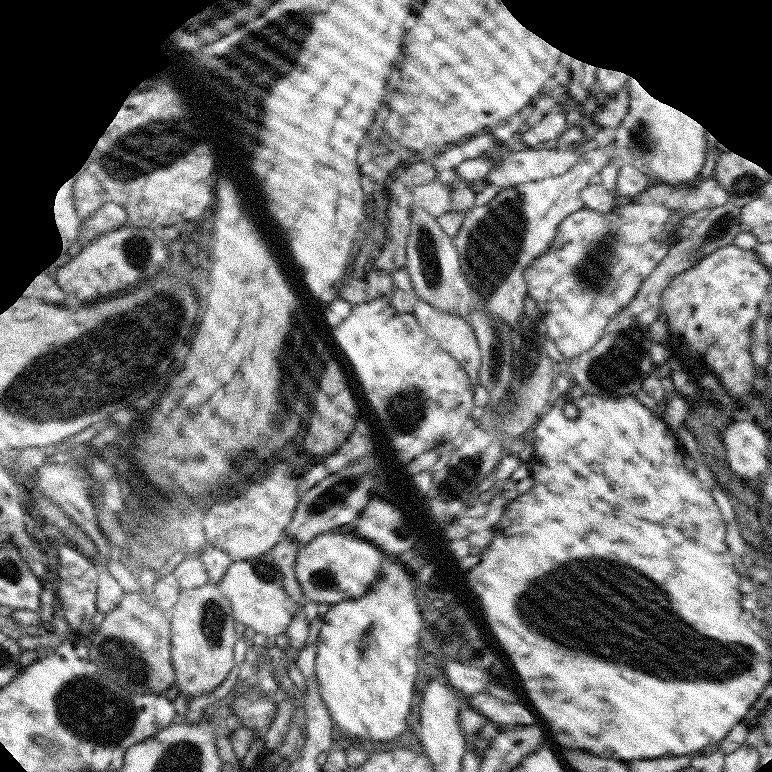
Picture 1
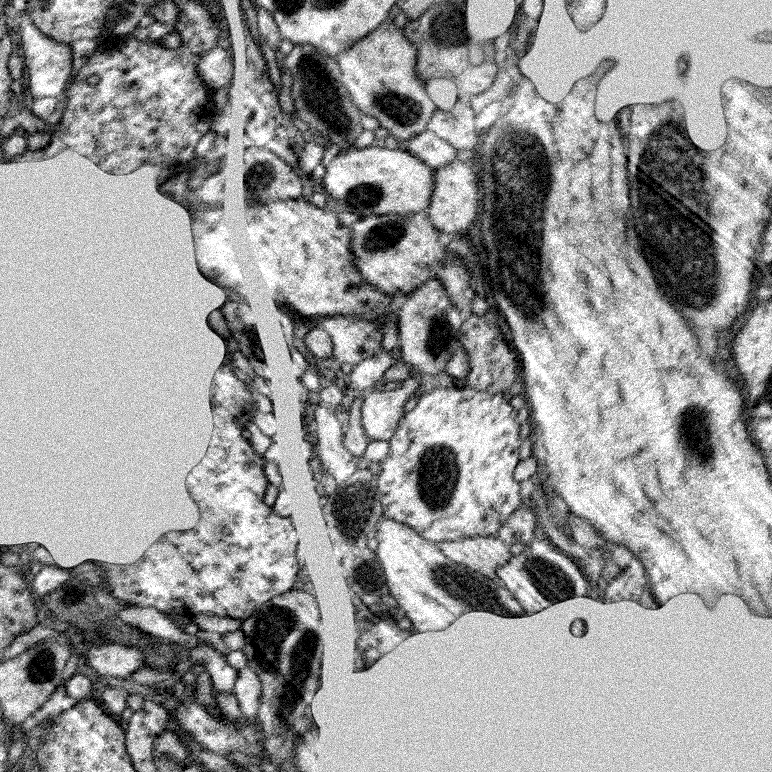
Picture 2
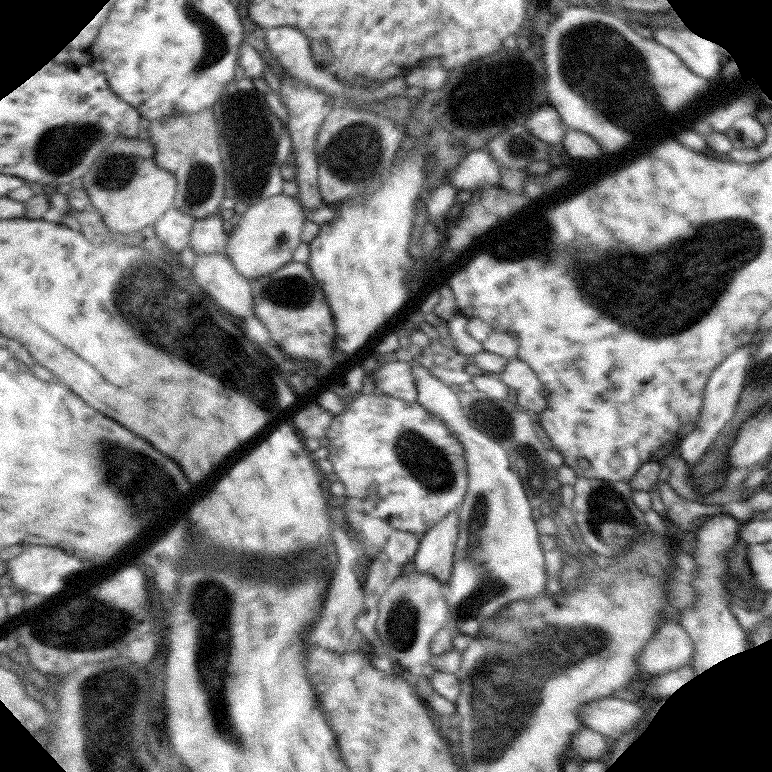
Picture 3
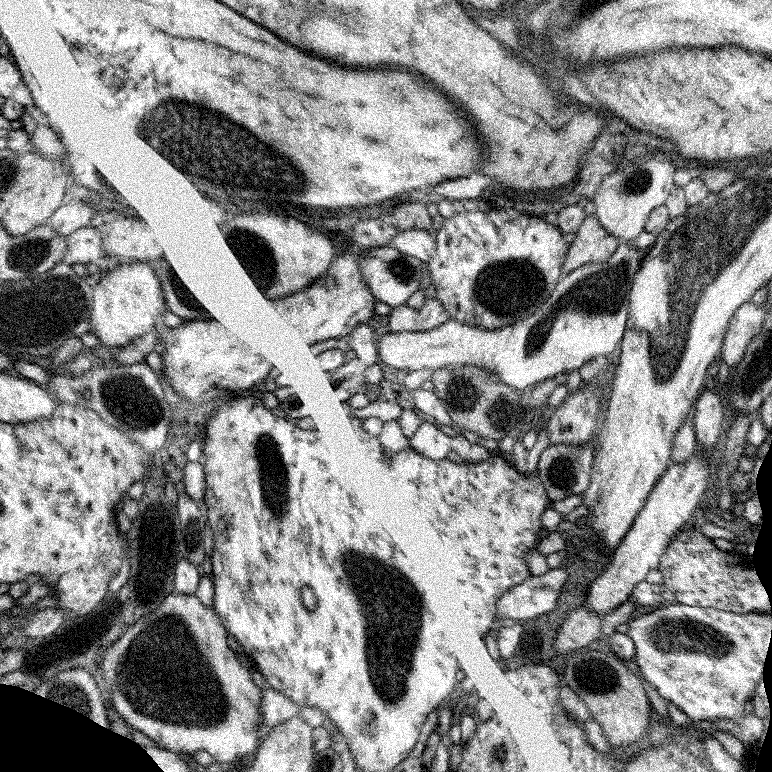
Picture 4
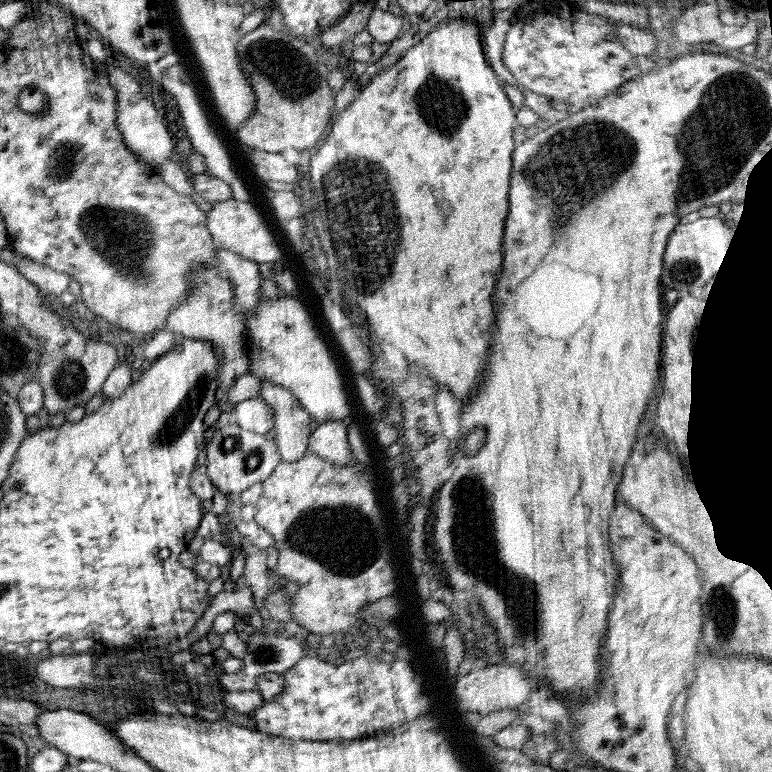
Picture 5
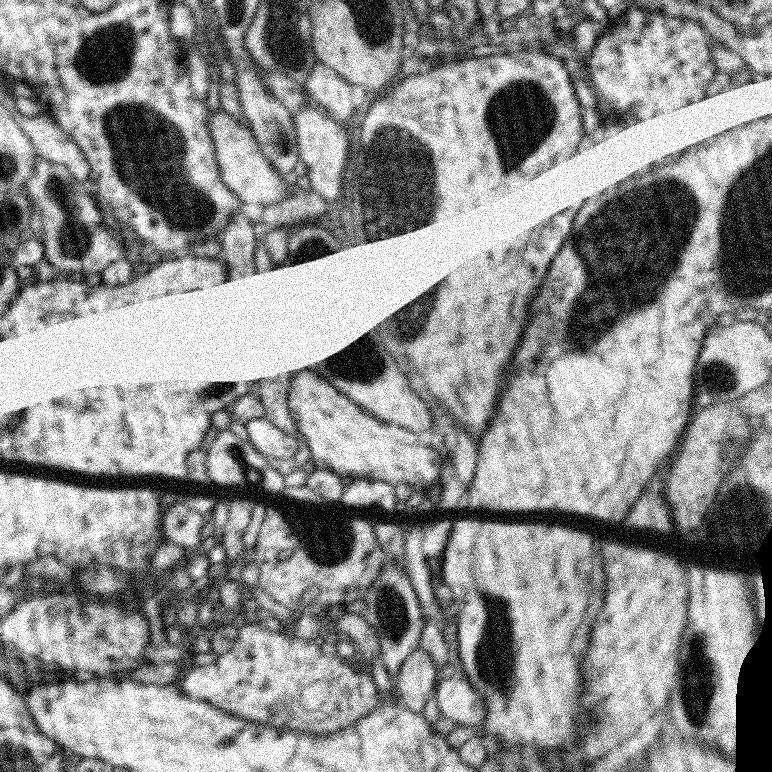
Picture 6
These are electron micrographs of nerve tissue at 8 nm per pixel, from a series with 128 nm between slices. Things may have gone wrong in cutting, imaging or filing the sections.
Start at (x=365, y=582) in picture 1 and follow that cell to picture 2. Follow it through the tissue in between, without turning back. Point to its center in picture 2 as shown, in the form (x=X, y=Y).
(x=397, y=251)

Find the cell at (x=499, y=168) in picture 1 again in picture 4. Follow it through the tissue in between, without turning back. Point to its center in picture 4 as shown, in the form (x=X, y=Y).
(x=746, y=322)

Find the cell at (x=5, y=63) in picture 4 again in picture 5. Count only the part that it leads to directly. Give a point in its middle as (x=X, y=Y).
(x=382, y=26)

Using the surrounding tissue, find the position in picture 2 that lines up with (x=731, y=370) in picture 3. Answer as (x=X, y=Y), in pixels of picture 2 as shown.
(x=99, y=572)

